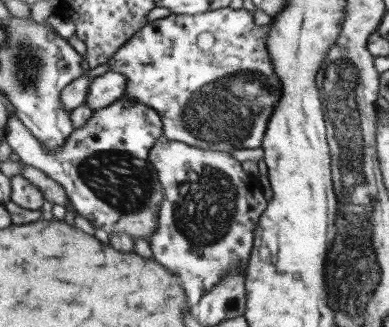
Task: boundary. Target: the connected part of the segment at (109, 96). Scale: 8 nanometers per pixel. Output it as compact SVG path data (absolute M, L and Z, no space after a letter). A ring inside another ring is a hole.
M107 71L93 79L87 98L86 106L89 106L94 112L99 108L105 108L113 101L121 99L125 94L125 75L121 72Z

